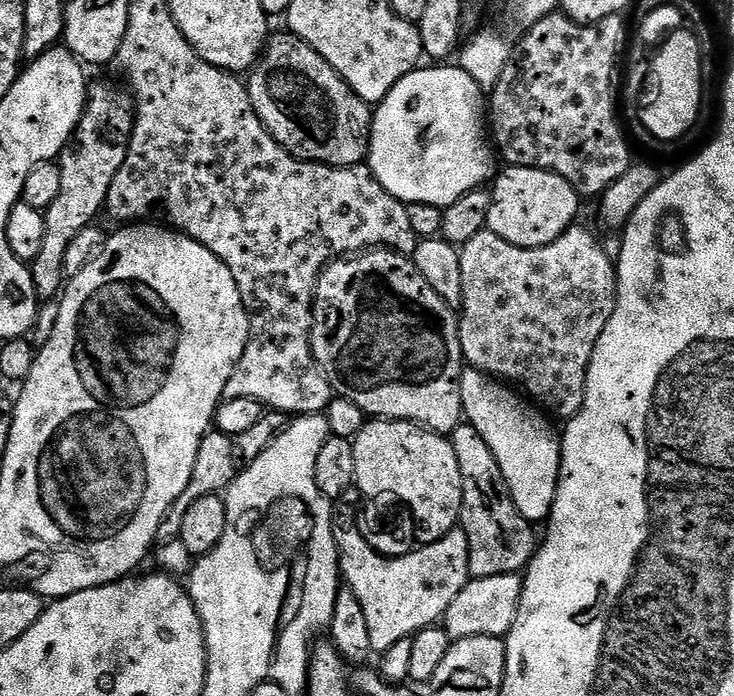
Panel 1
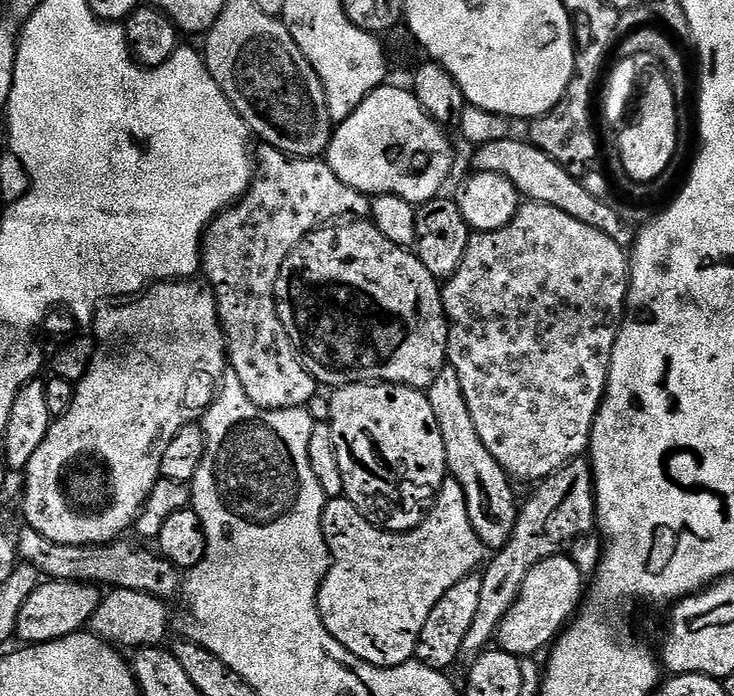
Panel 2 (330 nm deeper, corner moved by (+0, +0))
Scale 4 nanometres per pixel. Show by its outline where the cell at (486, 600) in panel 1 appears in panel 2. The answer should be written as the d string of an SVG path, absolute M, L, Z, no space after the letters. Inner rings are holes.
M561 554L543 560L526 578L519 599L508 619L501 625L498 634L499 651L527 658L544 647L547 649L577 615L581 607L580 599L584 596L584 583L586 577L578 570L571 555Z

